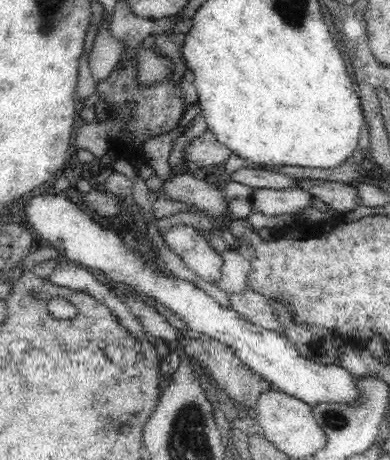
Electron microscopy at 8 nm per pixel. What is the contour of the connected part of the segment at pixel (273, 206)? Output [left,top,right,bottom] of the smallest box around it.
[248,188,312,217]

